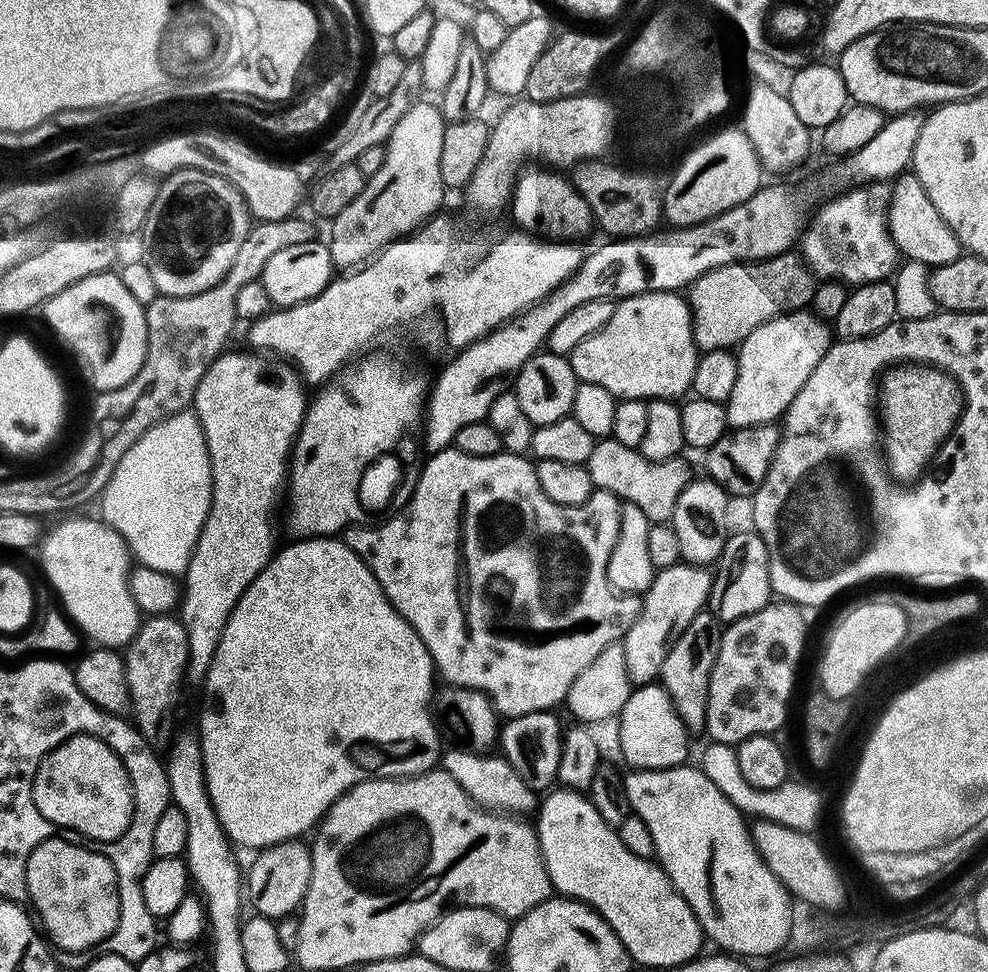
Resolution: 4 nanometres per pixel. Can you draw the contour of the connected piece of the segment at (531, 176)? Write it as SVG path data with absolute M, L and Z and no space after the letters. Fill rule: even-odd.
M528 166L517 175L512 185L510 213L519 227L529 234L553 242L576 242L594 228L592 212L585 198L577 192L567 175L544 166ZM532 167L532 168L528 168ZM548 171L548 172L547 172Z

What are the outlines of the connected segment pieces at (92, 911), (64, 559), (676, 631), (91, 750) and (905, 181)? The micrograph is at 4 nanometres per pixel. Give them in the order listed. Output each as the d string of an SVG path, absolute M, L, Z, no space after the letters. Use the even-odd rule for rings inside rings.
M48 840L47 852L48 860L34 858L26 862L26 882L28 900L39 902L44 907L39 923L48 927L46 936L50 941L50 950L66 950L72 956L80 954L80 946L87 945L95 950L98 941L104 940L116 924L120 884L114 882L114 872L106 860L98 856L86 858L86 850L81 850L70 842ZM76 908L84 908L88 915L88 925L85 928L80 928Z
M72 518L61 519L64 521L49 532L47 529L39 545L43 575L52 572L52 579L64 593L68 607L81 622L79 631L87 639L89 636L96 640L92 642L105 648L123 649L136 637L142 623L140 607L134 602L128 585L134 557L128 551L127 542L103 519L68 519Z
M699 564L666 566L657 571L650 590L644 593L642 603L632 621L632 625L622 637L626 656L626 670L633 685L651 684L662 670L662 662L666 662L666 654L674 646L674 642L694 622L694 618L705 607L710 598L713 573Z
M81 734L71 736L62 742L38 766L32 779L34 802L38 810L44 811L44 816L51 817L51 822L59 821L70 826L79 836L102 838L102 842L110 842L110 838L118 838L132 821L132 814L136 810L136 803L132 797L132 787L126 766L106 742L99 740L95 734Z
M914 174L897 176L890 188L888 198L888 229L896 243L897 253L909 261L924 263L932 268L949 264L962 255L958 238L946 226L942 214L930 202L922 182Z

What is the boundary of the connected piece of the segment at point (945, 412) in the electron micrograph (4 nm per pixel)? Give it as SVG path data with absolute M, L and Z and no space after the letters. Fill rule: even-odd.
M901 365L889 369L881 379L880 387L878 390L878 402L882 404L882 410L880 409L880 422L882 425L882 448L884 451L884 457L886 466L895 481L910 484L917 481L920 476L923 475L925 468L931 463L931 460L939 452L939 447L948 439L948 437L955 431L956 423L960 418L960 414L963 411L963 392L959 388L959 384L948 374L942 372L940 369L936 369L931 366L923 365Z

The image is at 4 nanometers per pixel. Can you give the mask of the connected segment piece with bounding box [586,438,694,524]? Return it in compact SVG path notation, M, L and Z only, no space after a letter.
M600 438L596 441L594 451L590 453L586 467L593 489L614 494L624 504L638 506L638 510L642 510L642 514L646 514L646 518L651 520L653 524L662 524L671 521L674 506L678 506L678 498L682 495L682 490L686 490L686 486L694 479L692 468L684 459L683 455L678 455L669 460L654 462L643 456L639 448L622 446L622 442L611 438Z

